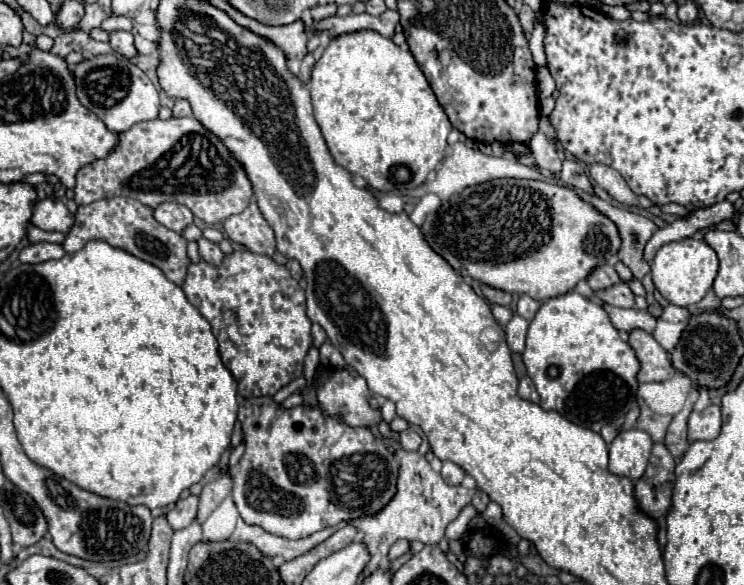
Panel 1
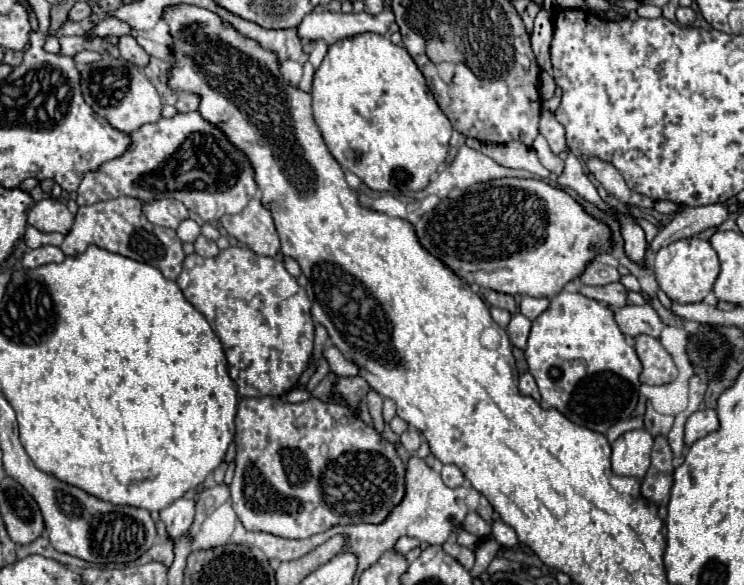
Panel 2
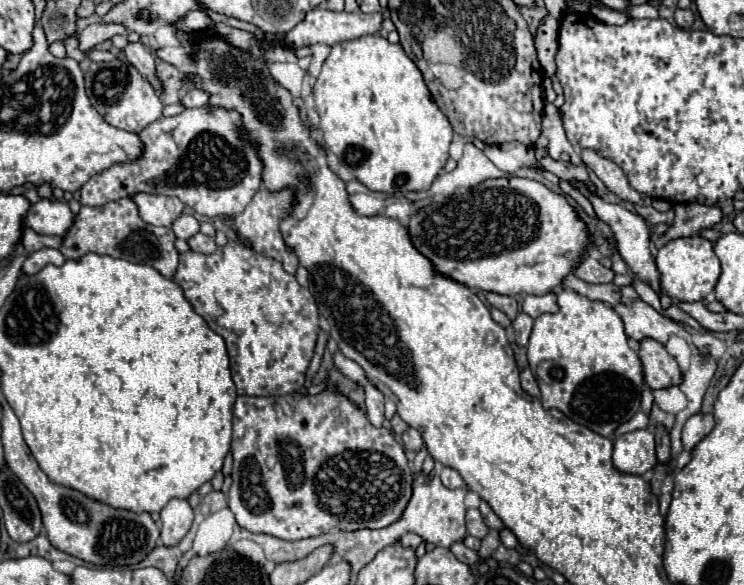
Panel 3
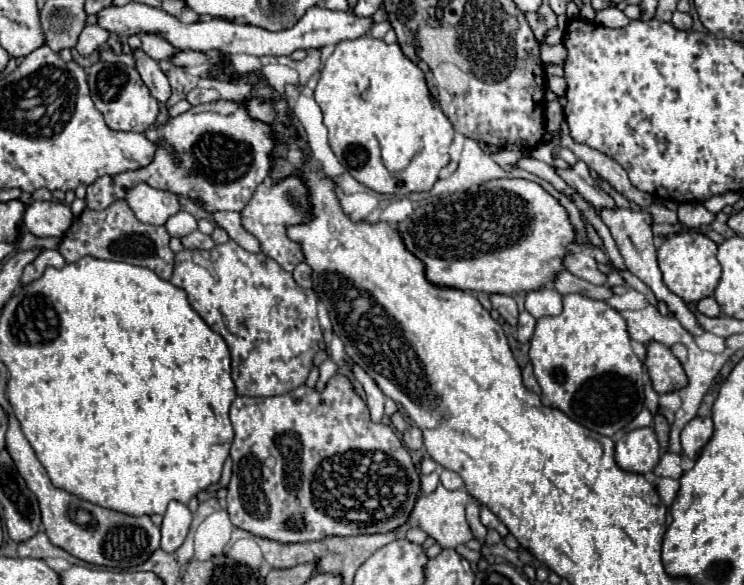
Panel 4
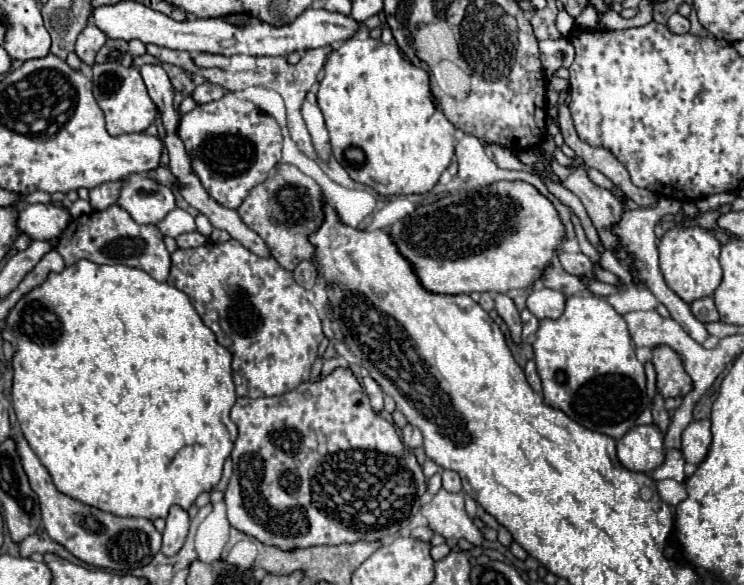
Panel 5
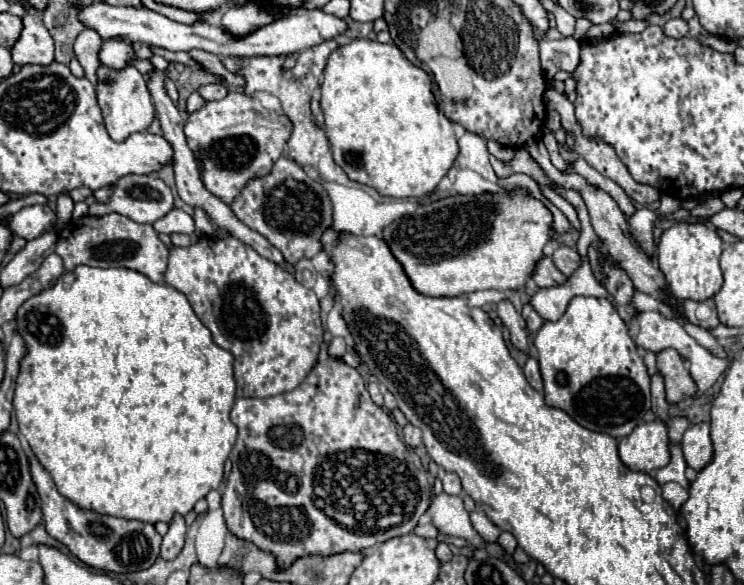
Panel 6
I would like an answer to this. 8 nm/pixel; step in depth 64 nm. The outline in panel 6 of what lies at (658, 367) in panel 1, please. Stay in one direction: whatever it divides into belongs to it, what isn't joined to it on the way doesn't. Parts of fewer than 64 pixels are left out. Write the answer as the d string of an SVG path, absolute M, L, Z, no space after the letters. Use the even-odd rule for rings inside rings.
M668 348L664 352L658 352L656 358L658 358L658 370L662 372L664 382L666 382L666 400L668 402L678 404L684 398L696 394L696 390L698 390L696 382L692 380L682 356L676 350Z

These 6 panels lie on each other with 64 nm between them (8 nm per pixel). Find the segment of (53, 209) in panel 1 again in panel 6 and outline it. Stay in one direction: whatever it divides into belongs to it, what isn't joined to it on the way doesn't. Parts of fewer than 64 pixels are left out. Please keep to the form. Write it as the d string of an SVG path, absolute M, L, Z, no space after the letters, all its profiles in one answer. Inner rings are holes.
M26 206L14 216L6 218L6 226L14 236L20 236L24 240L34 240L42 232L46 232L54 224L54 212L50 206Z

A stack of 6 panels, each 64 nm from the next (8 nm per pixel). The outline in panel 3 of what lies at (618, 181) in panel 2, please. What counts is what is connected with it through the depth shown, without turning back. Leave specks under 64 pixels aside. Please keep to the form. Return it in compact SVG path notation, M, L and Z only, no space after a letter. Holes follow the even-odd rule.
M584 148L584 150L580 152L580 156L582 156L582 162L584 162L592 172L596 172L596 176L608 186L608 190L614 192L614 194L618 194L622 200L628 200L628 202L640 204L640 206L650 206L650 204L652 204L652 198L650 198L650 196L636 192L636 190L628 184L626 174L624 174L624 170L622 170L618 164L614 164L612 160L604 158L604 156L600 156L598 152L588 150L588 148Z

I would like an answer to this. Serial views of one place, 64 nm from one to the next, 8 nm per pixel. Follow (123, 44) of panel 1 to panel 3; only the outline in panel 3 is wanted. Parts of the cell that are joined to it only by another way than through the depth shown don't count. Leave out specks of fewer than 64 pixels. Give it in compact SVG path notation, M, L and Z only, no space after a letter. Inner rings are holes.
M136 42L136 44L128 44L126 46L126 50L124 50L124 56L128 58L128 62L152 84L152 88L156 90L156 94L160 96L162 94L162 90L164 90L164 84L162 84L162 80L158 78L158 74L156 74L156 62L154 62L154 56L140 44L140 42Z

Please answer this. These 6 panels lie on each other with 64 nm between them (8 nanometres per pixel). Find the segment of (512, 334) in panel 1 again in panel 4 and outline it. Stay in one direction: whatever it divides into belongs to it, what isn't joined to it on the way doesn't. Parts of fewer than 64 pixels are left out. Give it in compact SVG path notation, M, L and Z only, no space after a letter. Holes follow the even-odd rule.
M522 312L518 318L518 340L528 342L534 334L534 326L536 326L536 318L530 312Z

